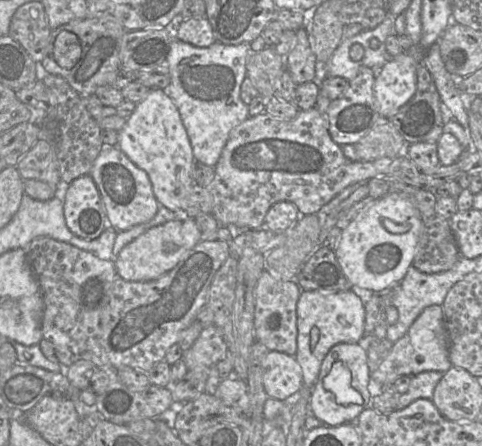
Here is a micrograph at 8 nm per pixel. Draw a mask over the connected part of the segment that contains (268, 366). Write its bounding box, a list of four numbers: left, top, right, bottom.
[260,351,303,401]

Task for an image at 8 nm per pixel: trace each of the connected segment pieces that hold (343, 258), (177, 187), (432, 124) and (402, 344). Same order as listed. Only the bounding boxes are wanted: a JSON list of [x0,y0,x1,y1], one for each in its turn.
[[335,193,422,293],[119,89,195,211],[387,61,443,144],[368,305,451,398]]

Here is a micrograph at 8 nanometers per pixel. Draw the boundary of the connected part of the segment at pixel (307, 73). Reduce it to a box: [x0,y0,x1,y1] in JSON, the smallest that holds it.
[285,28,316,86]

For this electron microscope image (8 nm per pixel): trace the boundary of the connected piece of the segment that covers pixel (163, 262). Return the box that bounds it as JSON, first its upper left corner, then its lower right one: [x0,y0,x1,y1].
[114,217,201,282]

